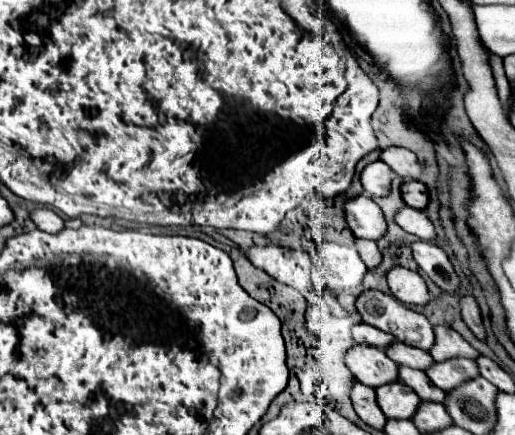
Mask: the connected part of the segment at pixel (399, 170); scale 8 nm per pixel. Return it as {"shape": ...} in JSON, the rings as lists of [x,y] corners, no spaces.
{"shape":[[[389,147],[381,153],[381,161],[385,161],[397,175],[401,175],[405,181],[419,181],[423,175],[423,169],[417,161],[417,155],[403,147]]]}

